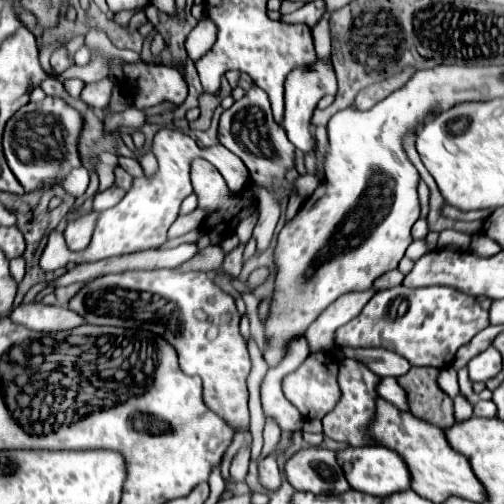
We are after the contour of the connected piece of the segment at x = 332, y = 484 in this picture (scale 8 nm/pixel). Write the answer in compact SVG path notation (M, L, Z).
M307 448L293 454L285 472L295 490L313 494L343 494L351 490L337 462L337 454L323 448Z

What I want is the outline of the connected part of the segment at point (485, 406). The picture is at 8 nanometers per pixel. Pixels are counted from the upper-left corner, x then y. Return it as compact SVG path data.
M479 400L479 402L475 402L475 410L473 410L473 414L475 416L481 416L481 418L493 418L495 414L497 414L497 406L495 406L495 402L483 402L483 400Z

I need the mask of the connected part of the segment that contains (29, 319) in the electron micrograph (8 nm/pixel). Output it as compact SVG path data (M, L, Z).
M25 304L17 306L11 312L11 320L21 324L29 330L37 332L59 332L59 330L73 330L75 326L85 324L79 314L65 306L45 306L45 304Z

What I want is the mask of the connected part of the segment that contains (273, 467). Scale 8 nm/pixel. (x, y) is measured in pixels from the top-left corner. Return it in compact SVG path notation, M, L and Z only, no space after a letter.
M271 454L259 462L259 474L261 474L261 484L269 490L275 490L281 484L277 454Z

